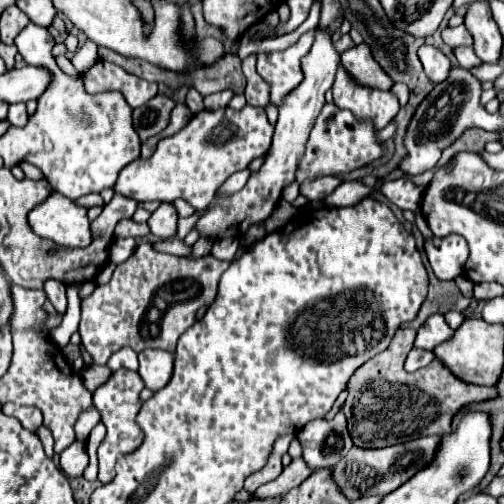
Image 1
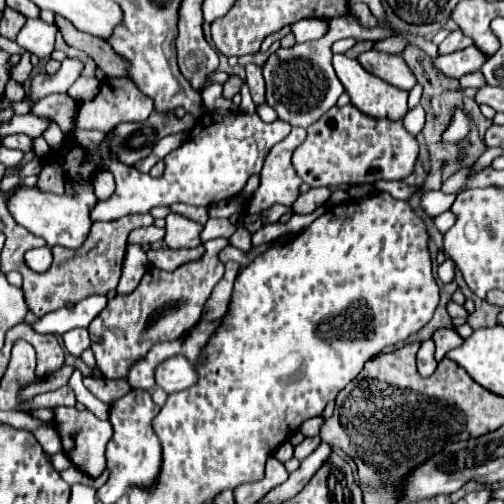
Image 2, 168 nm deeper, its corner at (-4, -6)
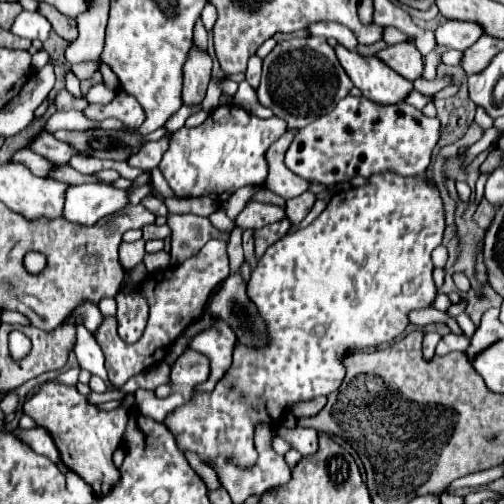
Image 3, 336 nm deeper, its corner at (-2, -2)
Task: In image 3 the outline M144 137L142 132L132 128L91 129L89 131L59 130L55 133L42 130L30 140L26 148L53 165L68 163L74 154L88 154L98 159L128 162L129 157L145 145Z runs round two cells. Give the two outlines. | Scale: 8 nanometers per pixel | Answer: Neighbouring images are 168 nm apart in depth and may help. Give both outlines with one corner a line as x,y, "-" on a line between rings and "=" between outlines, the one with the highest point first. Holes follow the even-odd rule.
132,128
59,130
51,134
76,149
78,154
114,161
128,162
129,157
145,145
143,133
=
42,130
34,136
27,144
26,148
30,151
40,155
50,164
64,164
68,163
72,155
78,154
76,149
70,145
59,141
51,133

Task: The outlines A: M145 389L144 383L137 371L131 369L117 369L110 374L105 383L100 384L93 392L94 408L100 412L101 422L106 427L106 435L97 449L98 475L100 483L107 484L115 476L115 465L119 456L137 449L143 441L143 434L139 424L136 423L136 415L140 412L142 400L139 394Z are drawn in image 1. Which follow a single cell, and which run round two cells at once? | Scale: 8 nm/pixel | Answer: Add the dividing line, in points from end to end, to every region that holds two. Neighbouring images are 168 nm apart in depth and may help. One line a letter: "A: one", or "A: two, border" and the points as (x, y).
A: one

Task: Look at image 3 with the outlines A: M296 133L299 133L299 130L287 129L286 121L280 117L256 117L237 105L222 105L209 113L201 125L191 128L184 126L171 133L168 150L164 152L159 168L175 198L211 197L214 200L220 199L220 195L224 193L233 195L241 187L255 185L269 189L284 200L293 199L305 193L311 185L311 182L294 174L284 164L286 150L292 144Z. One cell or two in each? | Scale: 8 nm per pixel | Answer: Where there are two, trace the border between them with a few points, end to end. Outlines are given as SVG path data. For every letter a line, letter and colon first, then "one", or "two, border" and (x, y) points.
A: two, border (287, 130), (264, 153), (267, 174), (263, 186)

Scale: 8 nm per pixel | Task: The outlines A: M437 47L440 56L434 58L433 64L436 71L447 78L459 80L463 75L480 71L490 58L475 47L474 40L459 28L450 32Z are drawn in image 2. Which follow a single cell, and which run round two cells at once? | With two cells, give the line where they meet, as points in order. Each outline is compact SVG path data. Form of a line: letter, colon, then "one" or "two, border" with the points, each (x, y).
A: two, border (473, 44), (456, 50), (440, 55)

